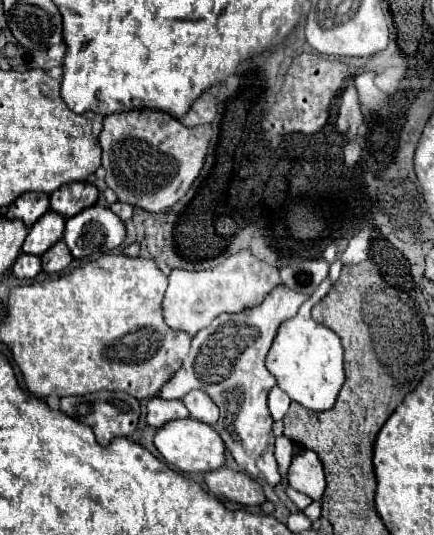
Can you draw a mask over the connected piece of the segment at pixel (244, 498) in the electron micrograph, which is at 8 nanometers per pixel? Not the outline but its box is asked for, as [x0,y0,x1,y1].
[203,466,265,506]

